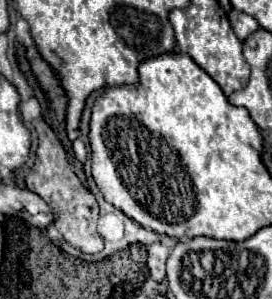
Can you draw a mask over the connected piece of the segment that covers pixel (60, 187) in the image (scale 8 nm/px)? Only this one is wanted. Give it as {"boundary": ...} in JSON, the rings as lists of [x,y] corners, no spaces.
{"boundary":[[[35,119],[33,127],[37,131],[37,151],[35,151],[37,159],[35,159],[31,173],[27,173],[27,177],[25,177],[27,189],[37,193],[57,213],[53,227],[61,233],[61,237],[69,245],[73,245],[81,253],[99,253],[103,249],[103,239],[97,233],[99,207],[97,207],[95,197],[81,183],[81,179],[73,173],[73,167],[69,165],[67,153],[65,153],[61,141],[57,139],[55,131],[43,119]]]}

